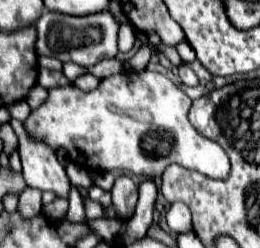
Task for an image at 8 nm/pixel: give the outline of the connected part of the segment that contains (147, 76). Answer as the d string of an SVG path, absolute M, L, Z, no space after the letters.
M122 71L116 75L110 75L100 81L100 85L92 91L82 91L76 85L66 85L58 89L48 91L46 103L42 103L38 109L30 113L30 117L24 121L30 135L50 143L50 147L64 147L68 151L68 157L84 165L86 169L120 169L128 171L132 175L142 175L150 179L162 177L164 169L172 163L178 163L186 169L194 169L206 177L212 179L226 179L230 175L230 159L226 151L212 143L210 139L204 139L198 135L198 131L192 127L188 119L188 111L192 105L192 99L178 89L166 75L158 71Z

